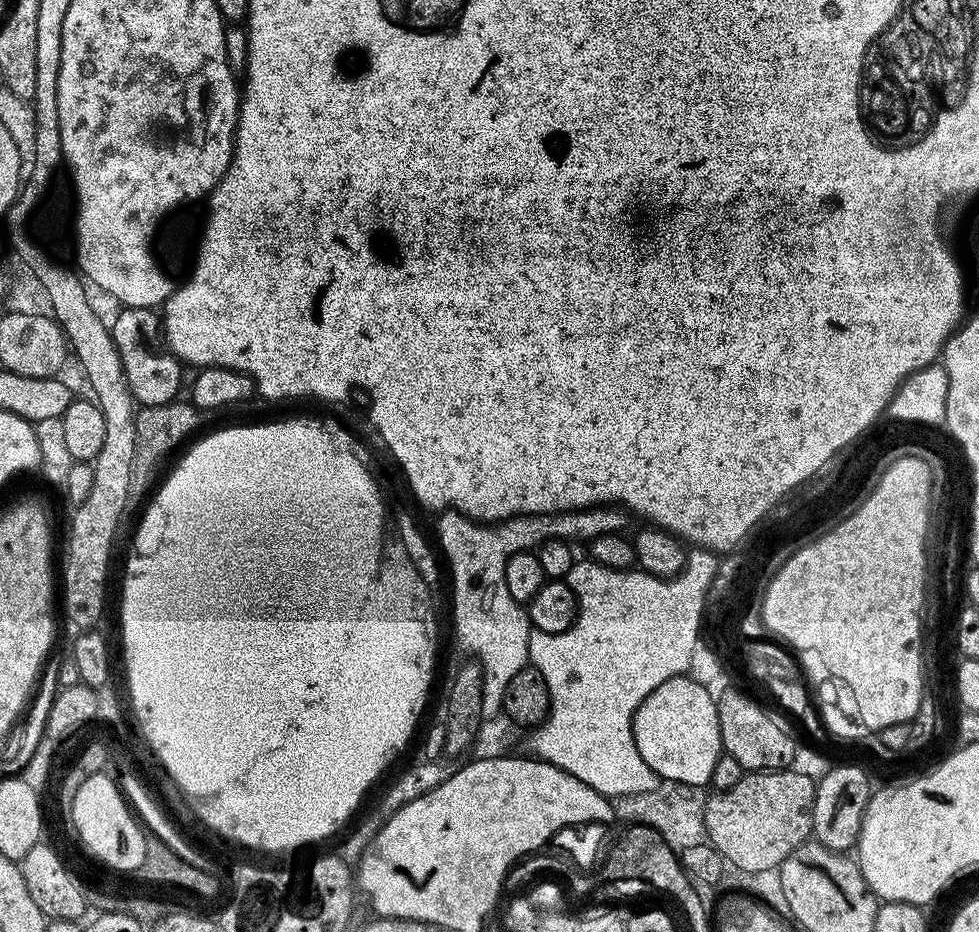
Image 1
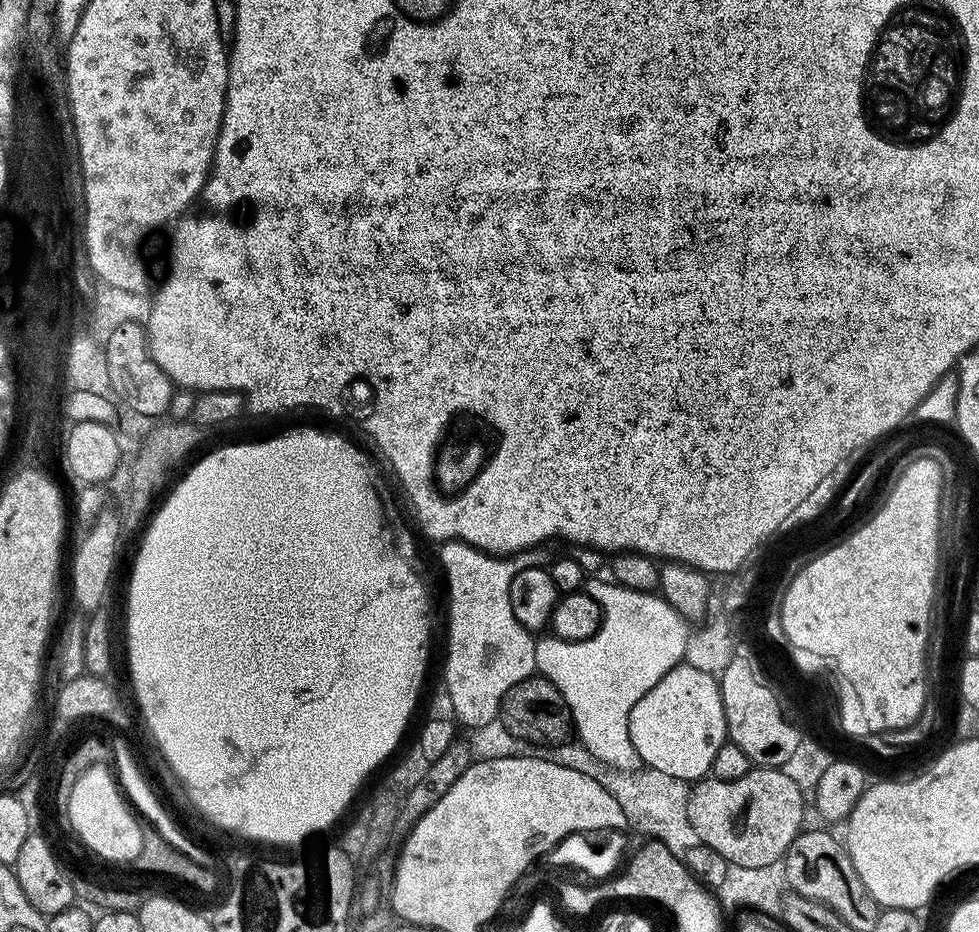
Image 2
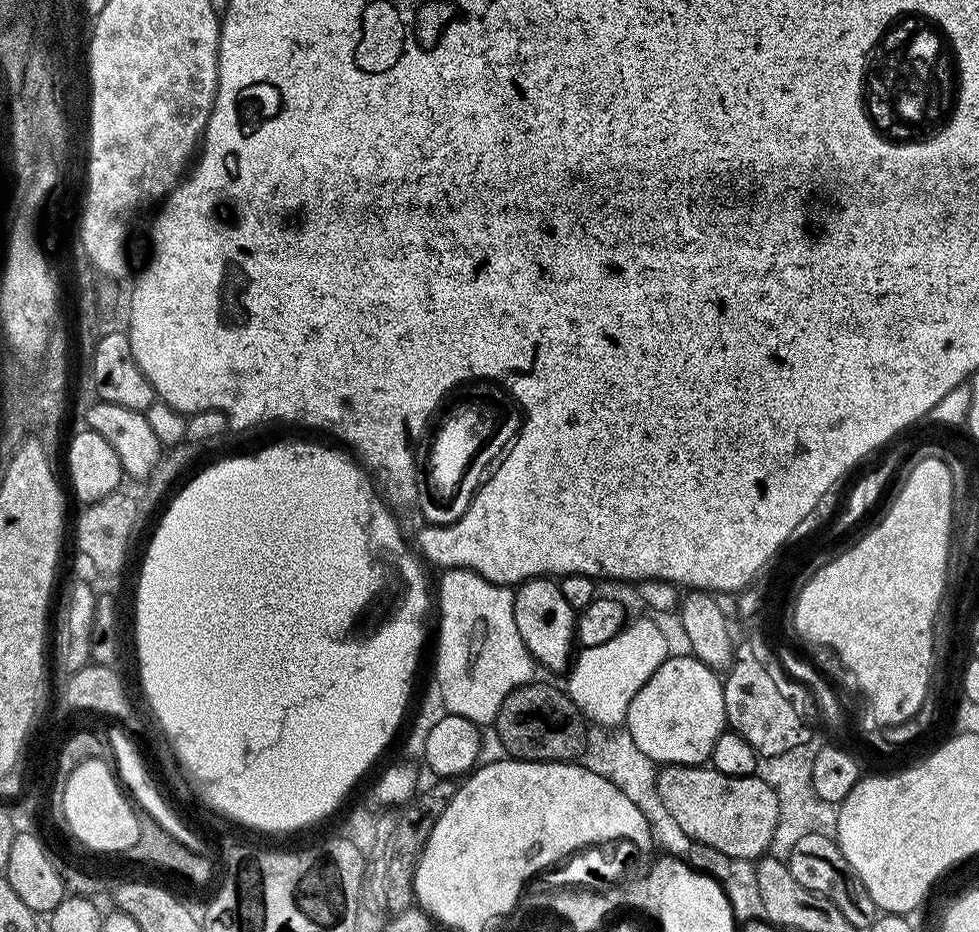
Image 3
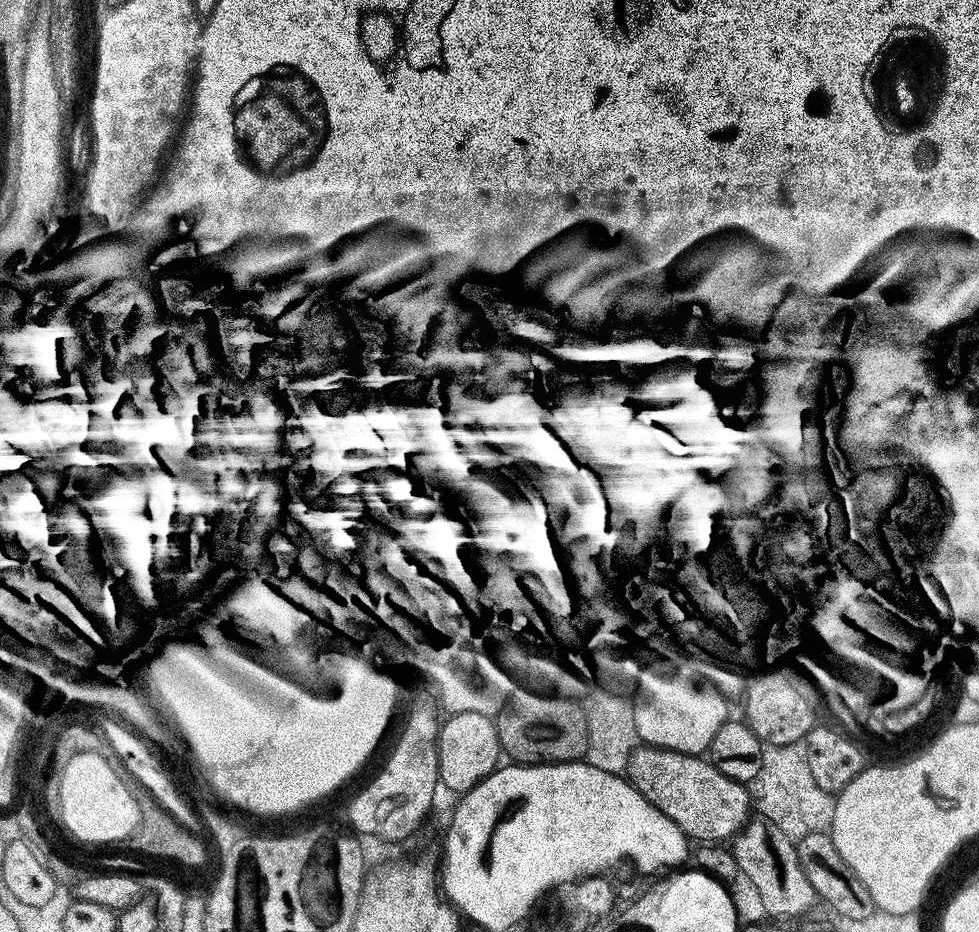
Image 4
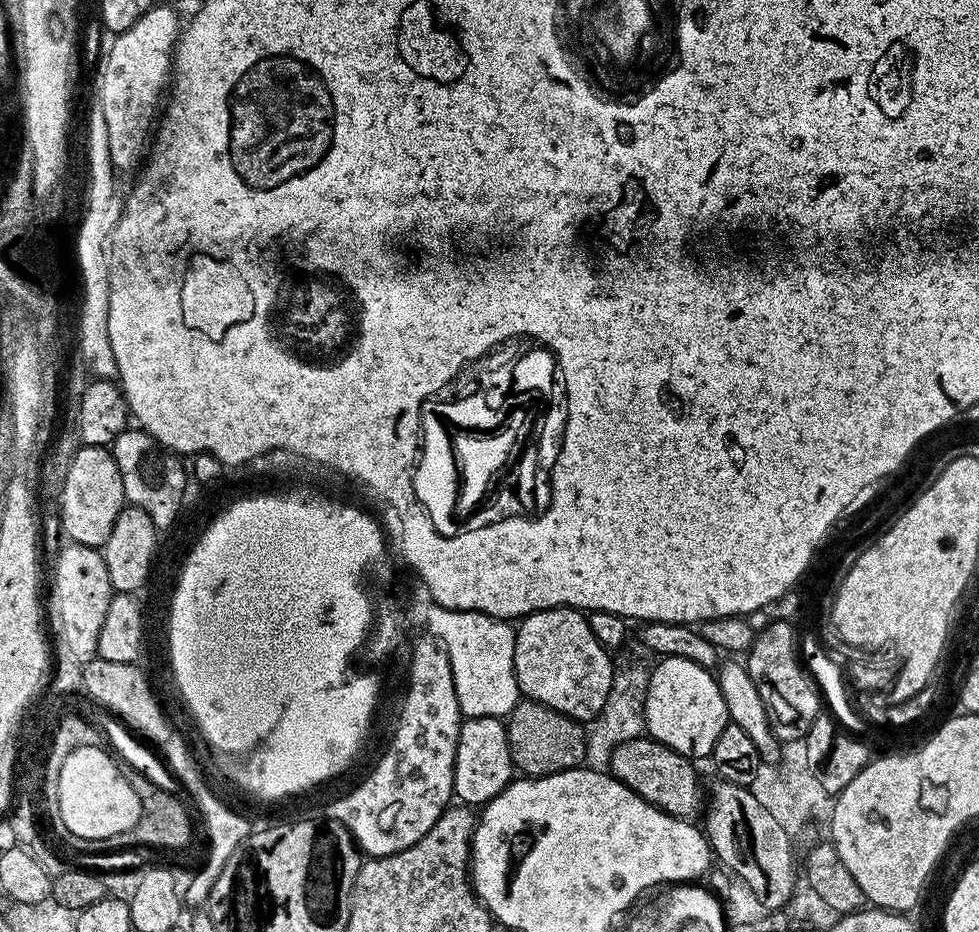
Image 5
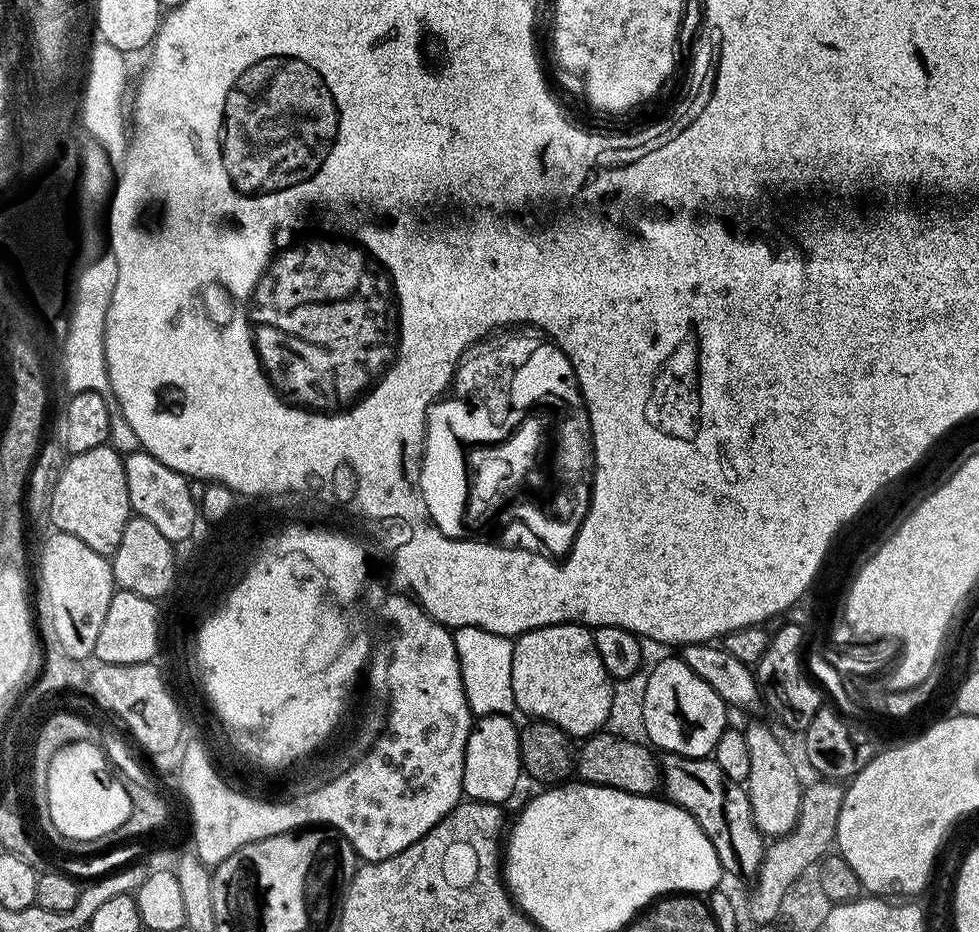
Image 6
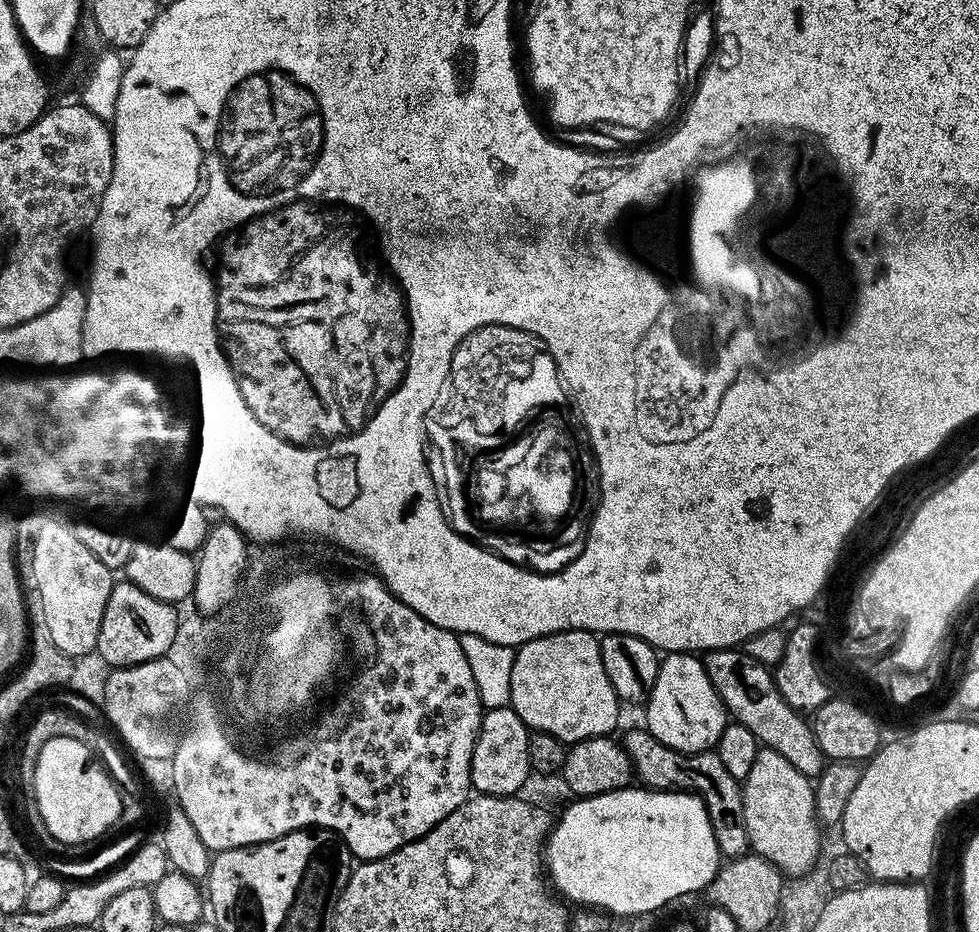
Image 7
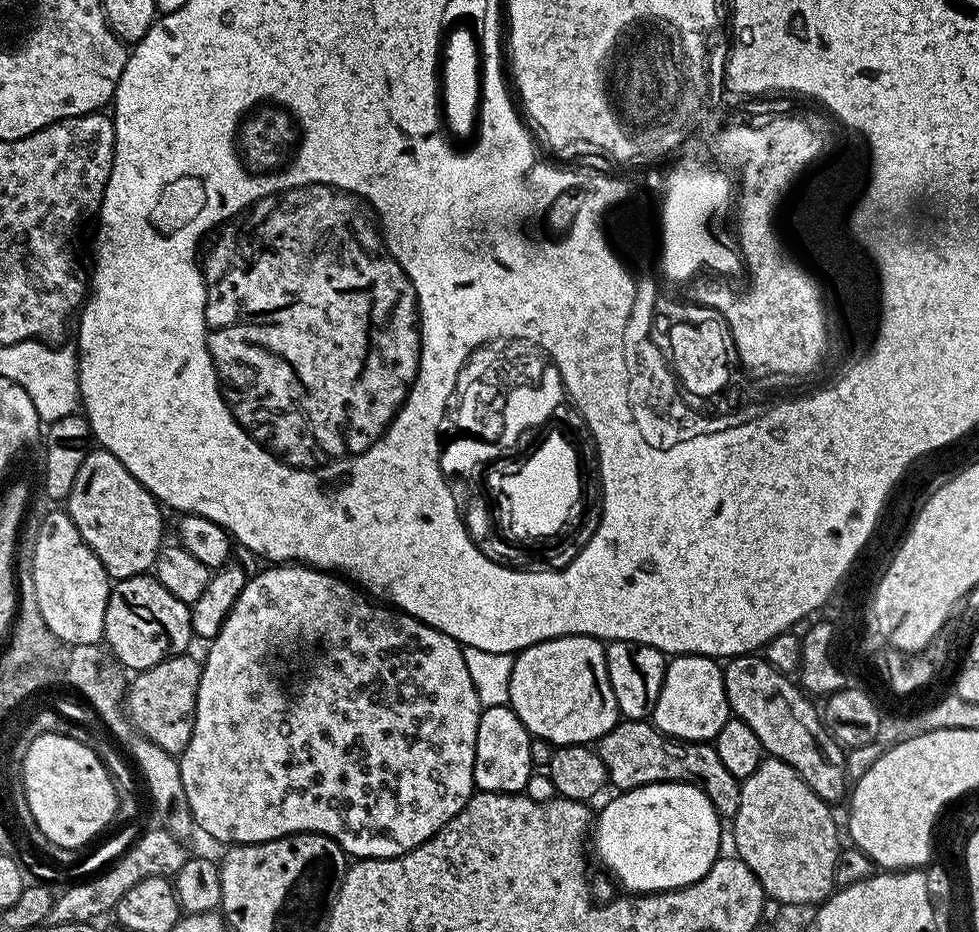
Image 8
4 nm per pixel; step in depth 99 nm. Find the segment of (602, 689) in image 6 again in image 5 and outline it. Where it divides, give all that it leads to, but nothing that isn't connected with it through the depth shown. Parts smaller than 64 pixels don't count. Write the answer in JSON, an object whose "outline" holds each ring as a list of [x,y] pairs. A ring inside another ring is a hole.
{"outline":[[[551,608],[541,612],[531,612],[523,617],[516,628],[514,646],[514,670],[521,693],[529,700],[537,700],[554,710],[581,722],[590,722],[606,706],[606,694],[614,675],[609,649],[603,648],[590,630],[588,616],[574,608]]]}

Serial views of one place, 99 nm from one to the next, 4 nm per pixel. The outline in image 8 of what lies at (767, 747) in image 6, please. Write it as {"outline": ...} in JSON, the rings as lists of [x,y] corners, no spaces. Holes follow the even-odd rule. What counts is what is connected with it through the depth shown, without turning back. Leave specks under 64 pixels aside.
{"outline":[[[775,758],[760,761],[758,770],[740,785],[740,801],[735,816],[731,817],[732,836],[737,857],[750,866],[769,899],[781,904],[813,906],[823,903],[835,889],[837,854],[840,842],[836,834],[836,820],[829,805],[786,762]]]}

